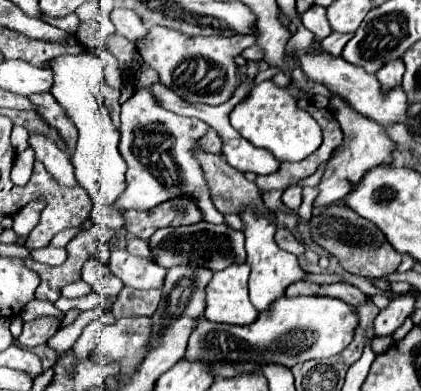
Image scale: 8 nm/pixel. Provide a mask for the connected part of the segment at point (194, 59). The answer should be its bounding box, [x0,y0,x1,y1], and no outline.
[139,26,253,106]

